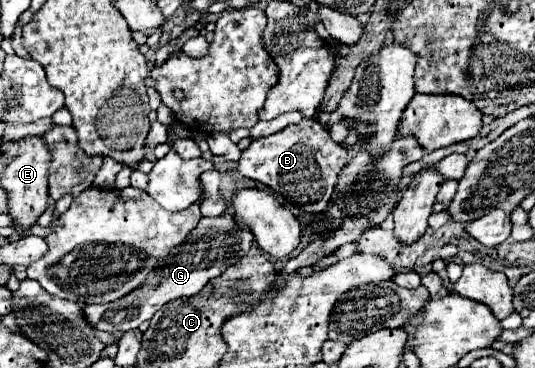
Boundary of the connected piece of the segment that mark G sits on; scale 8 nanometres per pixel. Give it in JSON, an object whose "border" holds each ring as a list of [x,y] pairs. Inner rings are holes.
{"border":[[[218,215],[218,217],[202,217],[196,229],[192,229],[190,237],[180,243],[180,247],[174,247],[170,255],[158,263],[158,267],[152,271],[152,283],[142,283],[136,291],[128,293],[124,299],[118,299],[116,303],[104,303],[104,305],[86,305],[84,315],[88,323],[92,323],[100,331],[108,333],[124,333],[130,329],[138,329],[142,321],[150,321],[152,315],[166,303],[182,297],[192,297],[202,291],[202,287],[222,275],[230,265],[236,265],[254,243],[254,235],[248,225],[238,223],[232,215]]]}

